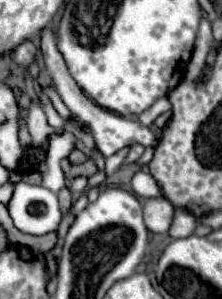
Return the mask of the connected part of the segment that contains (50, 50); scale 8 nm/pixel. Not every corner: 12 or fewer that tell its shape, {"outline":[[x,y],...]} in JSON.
{"outline":[[50,27],[40,31],[46,69],[58,95],[92,129],[104,157],[154,133],[98,107],[70,77]]}

